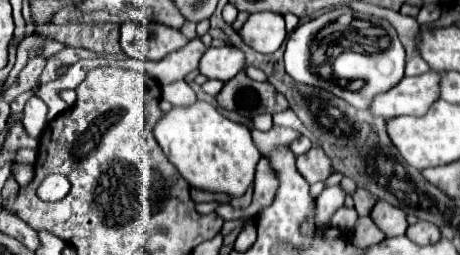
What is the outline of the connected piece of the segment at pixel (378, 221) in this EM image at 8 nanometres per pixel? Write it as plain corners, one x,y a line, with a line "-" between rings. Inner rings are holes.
380,200
370,210
370,218
386,234
386,238
402,236
406,232
406,228
408,228
406,214
402,210
398,210
398,208
390,208
386,202
380,202

